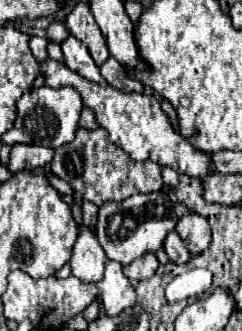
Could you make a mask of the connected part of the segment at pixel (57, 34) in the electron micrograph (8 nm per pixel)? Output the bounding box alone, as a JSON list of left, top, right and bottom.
[47,21,69,43]

